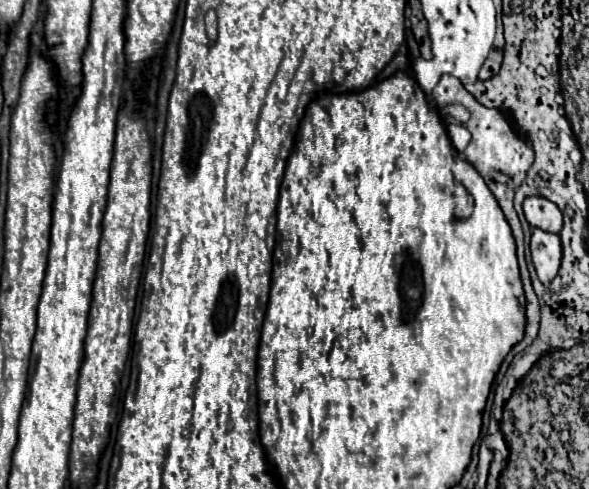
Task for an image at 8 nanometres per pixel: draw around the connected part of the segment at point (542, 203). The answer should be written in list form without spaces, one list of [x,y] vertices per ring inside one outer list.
[[[527,197],[523,201],[523,213],[531,227],[543,229],[547,233],[559,233],[563,227],[563,215],[559,207],[545,197]]]

